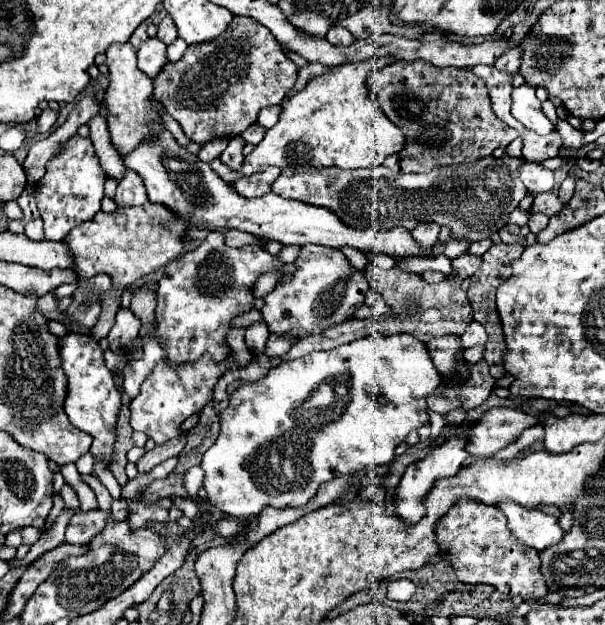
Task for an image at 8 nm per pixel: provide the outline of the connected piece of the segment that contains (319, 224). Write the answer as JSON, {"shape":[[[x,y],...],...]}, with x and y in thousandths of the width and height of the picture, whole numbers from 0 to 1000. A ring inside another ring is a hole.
{"shape":[[[250,194],[246,203],[253,216],[236,222],[217,248],[203,248],[203,261],[210,270],[220,270],[236,283],[250,325],[276,328],[283,338],[316,354],[319,363],[379,363],[464,389],[527,389],[554,398],[580,392],[603,405],[623,398],[653,414],[669,414],[679,408],[702,411],[702,402],[686,389],[679,370],[666,370],[666,363],[650,363],[646,370],[580,366],[554,344],[554,338],[540,331],[514,331],[511,325],[468,318],[455,309],[438,309],[421,318],[398,315],[362,280],[355,280],[345,261],[336,261],[326,248],[316,248],[302,232],[296,232],[273,200]]]}

